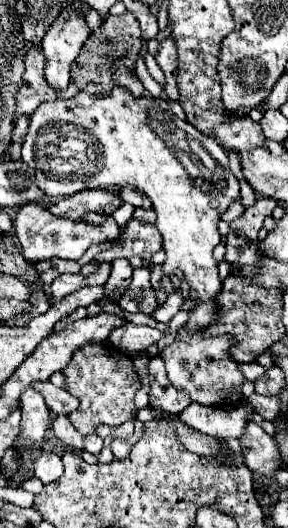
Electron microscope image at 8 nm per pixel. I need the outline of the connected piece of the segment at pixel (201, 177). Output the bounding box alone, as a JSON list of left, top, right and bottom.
[23,87,245,405]

